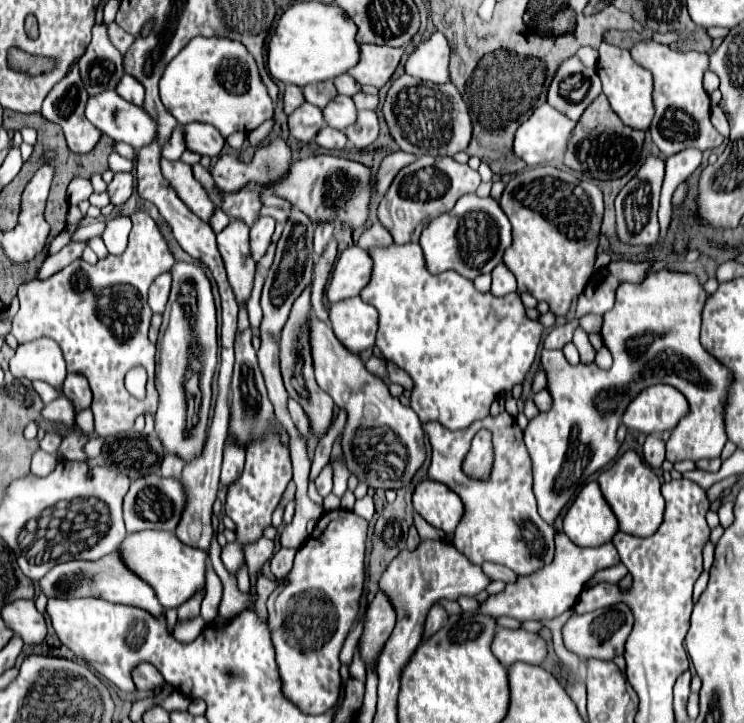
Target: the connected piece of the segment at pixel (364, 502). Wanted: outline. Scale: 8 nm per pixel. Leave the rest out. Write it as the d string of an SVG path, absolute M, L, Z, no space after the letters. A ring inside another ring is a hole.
M366 495L362 499L356 500L353 512L369 521L375 512L373 499L369 495Z

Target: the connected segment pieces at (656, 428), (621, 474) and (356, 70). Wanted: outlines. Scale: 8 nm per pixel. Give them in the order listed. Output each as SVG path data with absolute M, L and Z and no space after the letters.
M653 385L641 391L623 415L623 423L639 433L673 431L687 415L689 403L685 395L671 385Z
M629 449L627 453L617 457L617 461L613 461L611 467L605 469L597 481L603 491L603 497L607 499L607 503L611 505L611 509L619 521L621 531L639 535L639 537L649 537L657 531L657 527L663 521L665 501L659 491L659 487L661 487L659 477L653 473L653 469L647 467L647 463L643 463L641 455L637 455L633 449Z
M361 45L361 59L353 69L349 69L349 75L361 85L375 85L381 89L395 73L403 53L405 47Z

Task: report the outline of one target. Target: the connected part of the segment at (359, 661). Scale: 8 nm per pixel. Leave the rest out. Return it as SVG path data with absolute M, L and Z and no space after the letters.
M355 651L353 663L349 665L349 673L351 673L351 677L365 681L365 663L363 663L363 657L361 657L361 651Z

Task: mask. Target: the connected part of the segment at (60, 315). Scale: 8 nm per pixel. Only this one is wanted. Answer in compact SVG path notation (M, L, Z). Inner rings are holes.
M143 211L131 215L133 229L129 235L129 247L125 249L123 255L109 255L107 259L97 261L95 265L89 265L85 261L73 261L69 267L57 271L53 277L47 279L33 279L27 281L19 287L19 311L13 319L11 335L19 343L27 343L33 339L49 337L55 339L63 351L63 357L67 361L67 371L81 373L89 379L91 391L93 391L93 403L91 411L95 415L95 431L101 437L125 433L133 429L133 423L139 415L149 411L155 415L157 411L157 391L153 387L153 375L155 375L155 345L147 339L147 329L149 329L149 319L151 319L151 309L147 305L147 289L151 281L165 273L171 271L175 257L163 239L157 223ZM141 365L147 369L147 397L145 401L135 399L127 389L125 389L125 373Z

